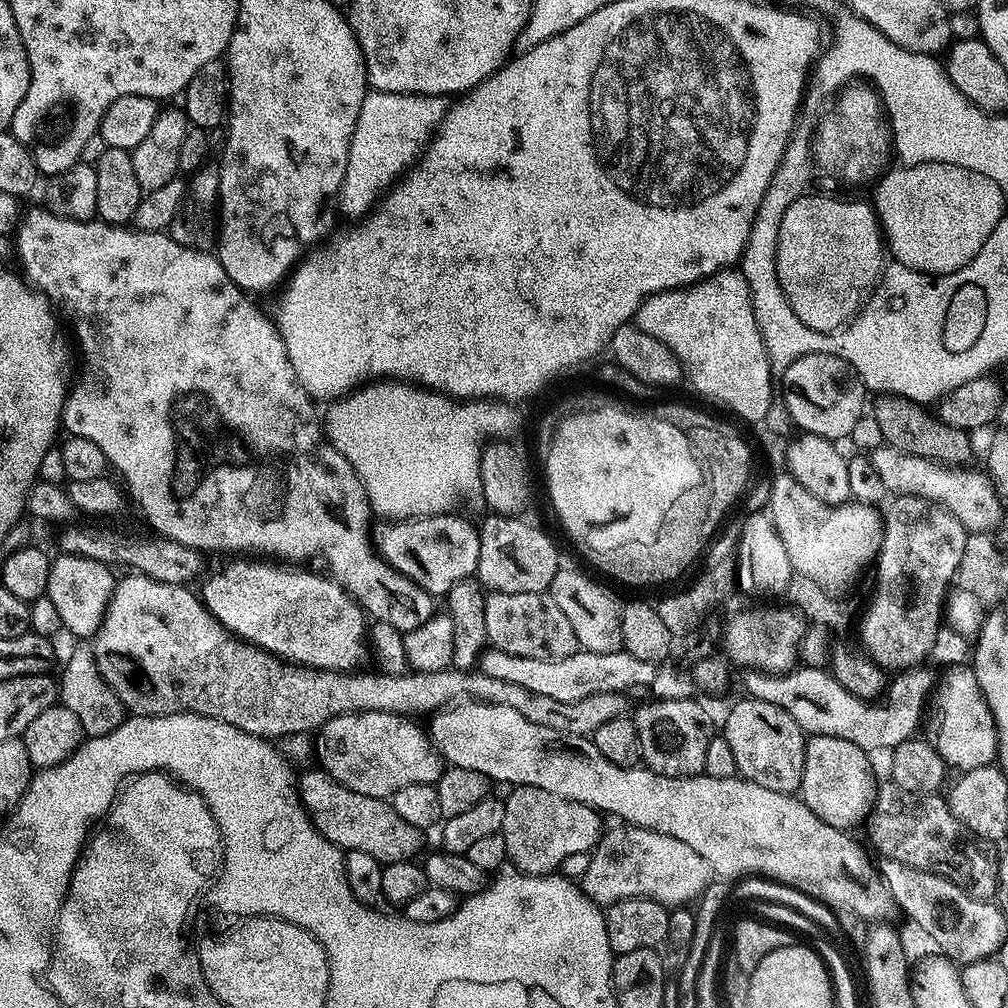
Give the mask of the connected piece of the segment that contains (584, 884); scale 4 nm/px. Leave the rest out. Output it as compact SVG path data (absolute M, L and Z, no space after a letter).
M619 827L613 832L605 831L601 835L596 847L587 857L587 860L589 859L588 869L585 870L584 877L578 880L579 887L583 888L586 895L595 904L611 906L620 900L643 896L645 900L656 900L665 906L684 906L695 901L714 880L712 867L708 865L706 858L702 858L702 854L690 850L690 846L686 846L686 842L682 842L678 838L670 838L666 834L656 832L653 828Z

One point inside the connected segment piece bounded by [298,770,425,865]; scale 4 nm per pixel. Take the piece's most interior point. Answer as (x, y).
(353, 821)

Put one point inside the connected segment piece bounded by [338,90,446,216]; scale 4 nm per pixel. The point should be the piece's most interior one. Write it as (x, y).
(391, 125)

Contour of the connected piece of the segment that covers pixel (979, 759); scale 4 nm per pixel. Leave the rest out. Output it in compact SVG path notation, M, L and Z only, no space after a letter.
M967 663L942 680L934 707L923 717L922 732L945 765L956 768L957 773L969 772L996 760L996 723L978 686L978 678Z

